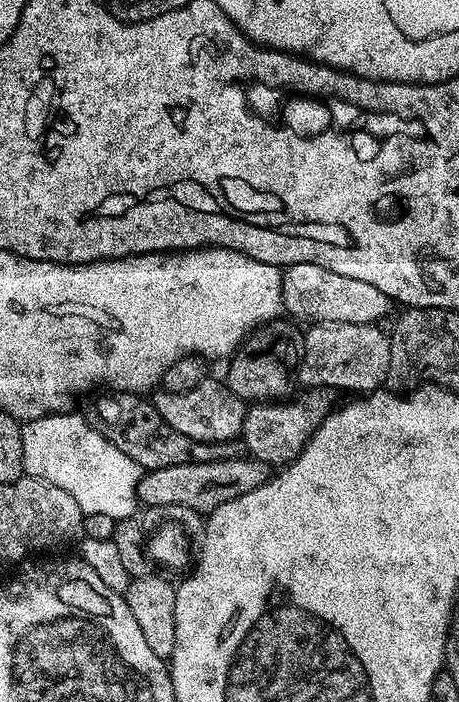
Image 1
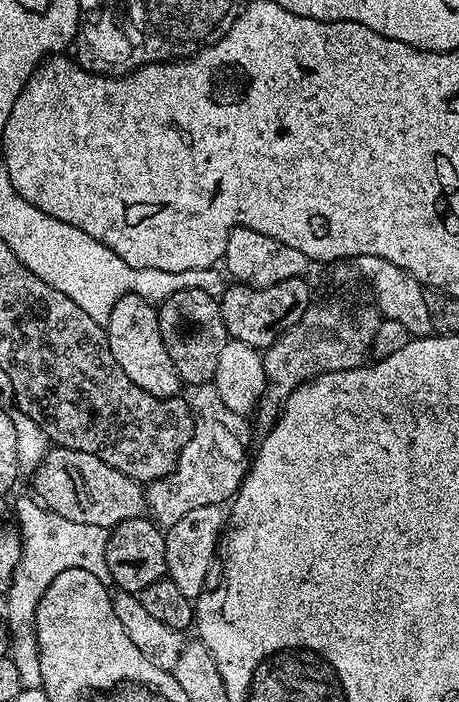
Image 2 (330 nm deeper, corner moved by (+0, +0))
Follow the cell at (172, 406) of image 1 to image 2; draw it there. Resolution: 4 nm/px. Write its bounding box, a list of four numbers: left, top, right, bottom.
[106,296,182,400]

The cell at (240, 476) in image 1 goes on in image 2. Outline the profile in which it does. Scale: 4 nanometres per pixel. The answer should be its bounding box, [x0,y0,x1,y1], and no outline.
[30,447,146,530]

